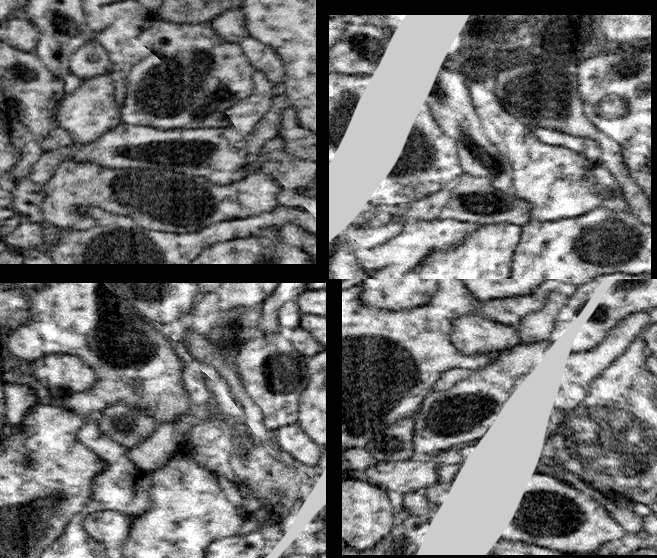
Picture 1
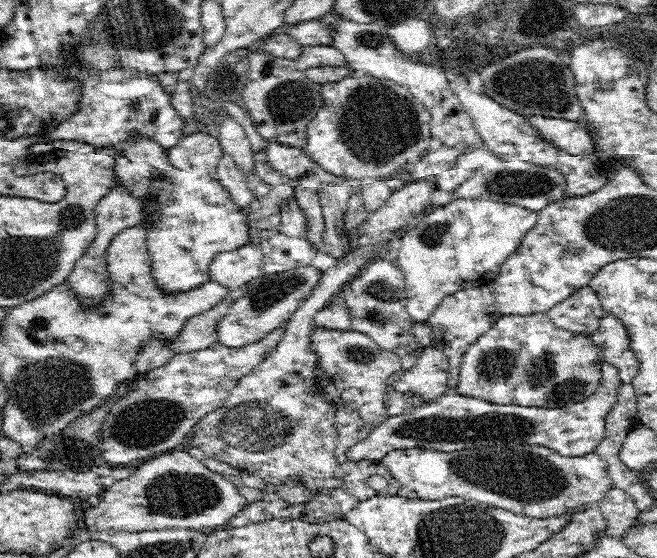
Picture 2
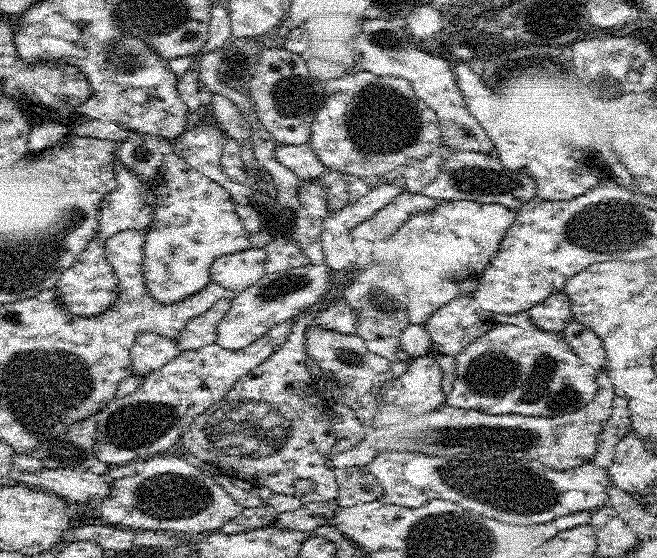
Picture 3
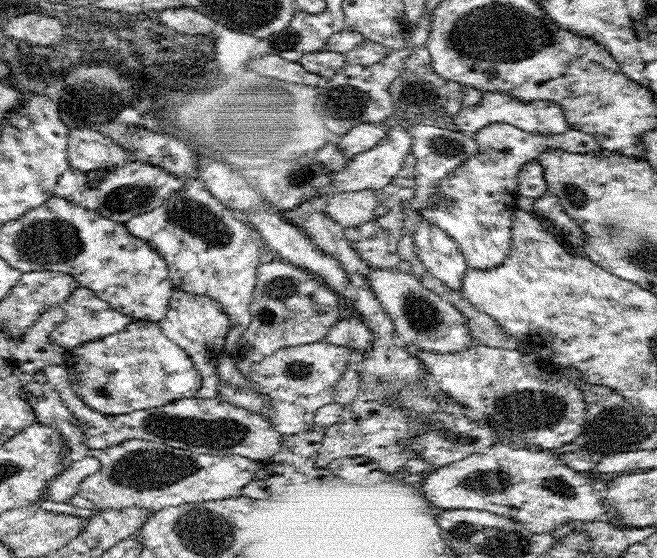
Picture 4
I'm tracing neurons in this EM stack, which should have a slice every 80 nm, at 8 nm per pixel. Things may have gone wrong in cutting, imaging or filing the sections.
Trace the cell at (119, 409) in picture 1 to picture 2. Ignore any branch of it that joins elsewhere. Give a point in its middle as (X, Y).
(134, 169)

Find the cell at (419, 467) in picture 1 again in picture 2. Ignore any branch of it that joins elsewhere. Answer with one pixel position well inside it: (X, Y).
(85, 485)

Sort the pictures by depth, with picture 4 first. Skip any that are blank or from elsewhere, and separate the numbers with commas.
4, 2, 3, 1

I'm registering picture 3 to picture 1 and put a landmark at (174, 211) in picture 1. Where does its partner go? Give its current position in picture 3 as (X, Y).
(508, 499)

